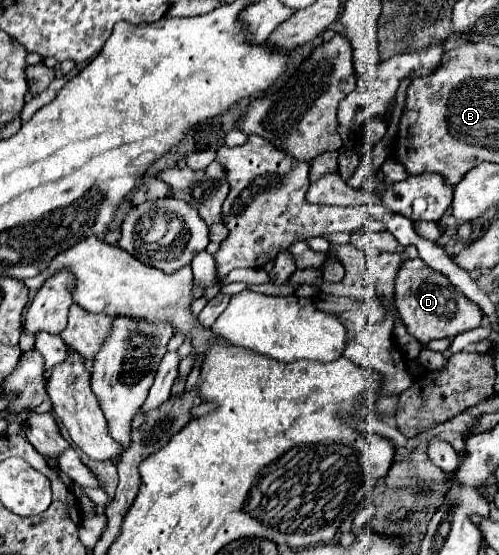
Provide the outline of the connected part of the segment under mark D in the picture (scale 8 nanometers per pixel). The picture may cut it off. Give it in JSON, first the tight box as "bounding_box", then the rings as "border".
{"bounding_box":[396,258,482,344],"border":[[[420,258],[404,264],[396,278],[396,310],[408,334],[412,334],[420,344],[428,344],[436,338],[458,336],[466,330],[478,328],[482,322],[482,310],[462,296],[444,274],[434,272]]]}

